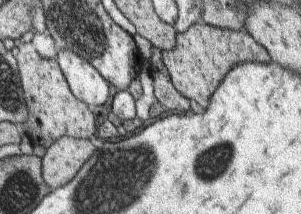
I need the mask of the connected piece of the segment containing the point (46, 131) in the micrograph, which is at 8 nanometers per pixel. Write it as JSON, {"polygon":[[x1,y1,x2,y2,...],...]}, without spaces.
{"polygon":[[21,42,17,49,19,80,25,95,25,107,29,111,27,121,20,128,22,133,29,136,32,145,41,145,45,149,65,135,86,140,96,135,98,128,93,112,86,103,71,93,58,61,41,57,31,42]]}

